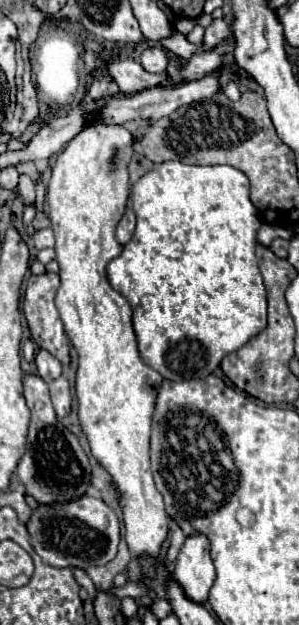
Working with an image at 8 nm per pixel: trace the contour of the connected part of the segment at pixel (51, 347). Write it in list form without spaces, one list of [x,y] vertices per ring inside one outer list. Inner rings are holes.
[[[43,273],[43,275],[31,275],[31,279],[27,281],[27,289],[25,289],[25,303],[23,303],[23,311],[25,311],[25,319],[29,323],[31,329],[31,337],[33,341],[41,347],[47,349],[49,353],[53,353],[63,365],[69,363],[69,339],[65,337],[63,331],[63,323],[59,317],[59,311],[55,307],[55,293],[59,289],[59,275],[57,273]]]

